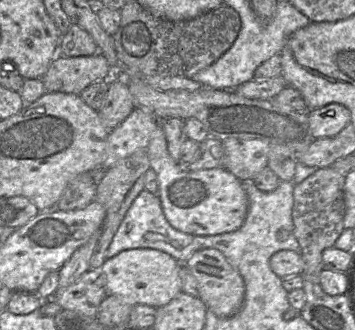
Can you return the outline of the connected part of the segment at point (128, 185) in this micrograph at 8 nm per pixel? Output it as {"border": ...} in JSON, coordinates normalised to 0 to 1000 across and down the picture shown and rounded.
{"border":[[[389,455],[366,473],[332,485],[321,500],[296,512],[290,527],[279,536],[268,609],[293,627],[299,655],[285,688],[282,724],[254,785],[254,815],[279,818],[296,794],[299,764],[321,709],[377,606],[408,576],[408,530],[423,509],[414,458]]]}

